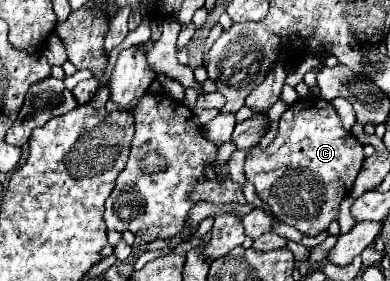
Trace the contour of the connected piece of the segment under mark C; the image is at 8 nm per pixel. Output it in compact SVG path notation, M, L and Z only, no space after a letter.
M318 95L294 101L278 121L278 133L268 147L260 143L250 149L244 171L272 213L302 235L316 237L338 217L338 205L352 189L362 167L362 143L342 127L332 103Z

